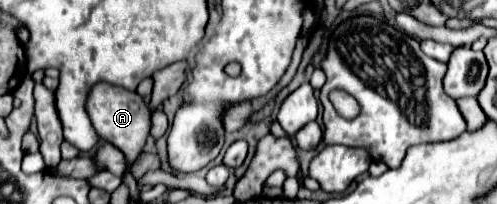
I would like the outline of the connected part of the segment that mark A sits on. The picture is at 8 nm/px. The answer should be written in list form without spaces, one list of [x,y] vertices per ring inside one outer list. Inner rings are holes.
[[[95,84],[89,92],[87,112],[101,140],[117,146],[129,162],[143,152],[147,138],[151,136],[151,110],[137,92],[129,92],[111,84]]]

